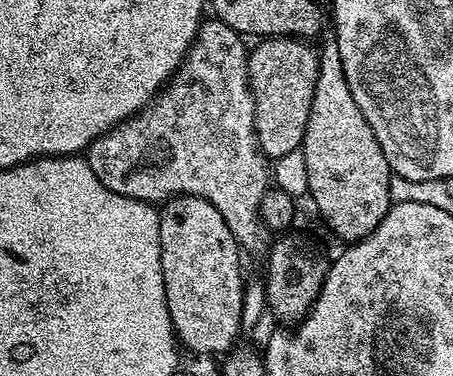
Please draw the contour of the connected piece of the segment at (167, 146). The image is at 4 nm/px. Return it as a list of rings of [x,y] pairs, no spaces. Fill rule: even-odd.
[[[211,16],[199,27],[199,35],[187,50],[183,63],[171,81],[132,118],[105,132],[85,151],[89,168],[113,192],[133,200],[162,204],[181,194],[209,200],[229,224],[229,232],[244,251],[266,255],[269,250],[269,231],[259,216],[259,205],[269,189],[269,162],[259,149],[255,135],[255,105],[247,79],[249,46],[244,35],[229,24]]]

